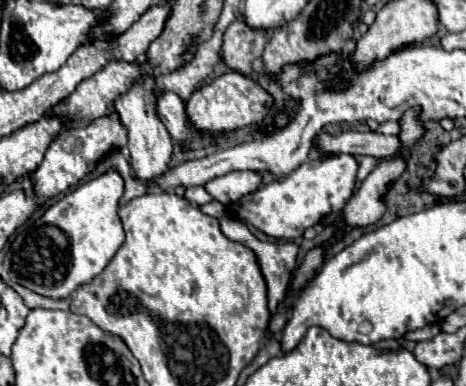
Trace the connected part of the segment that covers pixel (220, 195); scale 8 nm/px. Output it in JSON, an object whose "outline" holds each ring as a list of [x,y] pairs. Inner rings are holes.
{"outline":[[[244,170],[244,172],[228,172],[220,178],[214,178],[204,188],[208,190],[208,194],[212,194],[214,200],[228,206],[230,202],[236,202],[242,196],[254,192],[260,184],[262,184],[260,172]]]}

